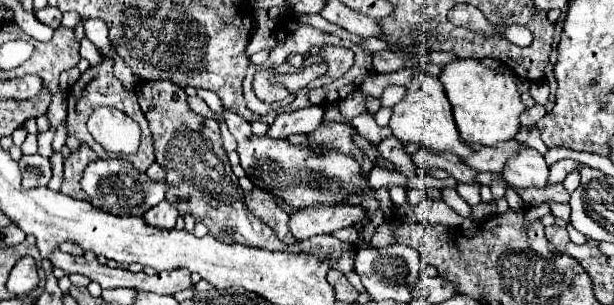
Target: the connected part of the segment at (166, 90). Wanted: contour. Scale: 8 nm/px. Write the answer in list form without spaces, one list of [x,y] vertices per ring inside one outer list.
[[[167,80],[143,82],[139,86],[139,104],[149,120],[149,128],[155,138],[155,156],[161,168],[165,168],[167,182],[167,202],[177,208],[179,216],[193,214],[195,222],[203,222],[209,232],[223,244],[245,244],[253,248],[263,248],[271,252],[291,252],[291,254],[313,254],[331,262],[331,268],[339,272],[353,272],[357,246],[345,244],[335,236],[315,236],[287,246],[279,242],[271,226],[255,218],[245,206],[245,194],[239,186],[237,176],[231,170],[227,152],[223,150],[223,138],[219,124],[211,118],[203,118],[189,108],[187,94],[181,86]]]

